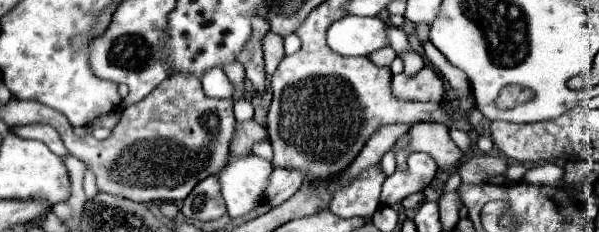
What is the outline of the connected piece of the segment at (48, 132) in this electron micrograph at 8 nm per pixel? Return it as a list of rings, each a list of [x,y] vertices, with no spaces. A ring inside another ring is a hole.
[[[31,124],[31,126],[19,126],[17,128],[17,136],[21,138],[33,138],[33,140],[41,140],[45,142],[57,156],[67,156],[67,148],[63,146],[63,140],[59,138],[57,130],[47,126],[47,124]]]

